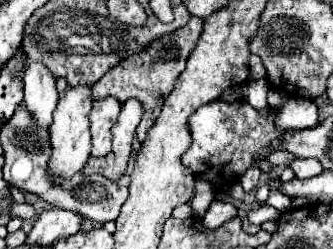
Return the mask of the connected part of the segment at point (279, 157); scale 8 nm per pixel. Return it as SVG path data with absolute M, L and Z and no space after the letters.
M277 151L270 154L267 158L267 161L275 166L282 167L282 169L286 169L289 167L289 163L291 163L293 159L297 159L297 157L291 155L291 153L287 153L286 151Z

